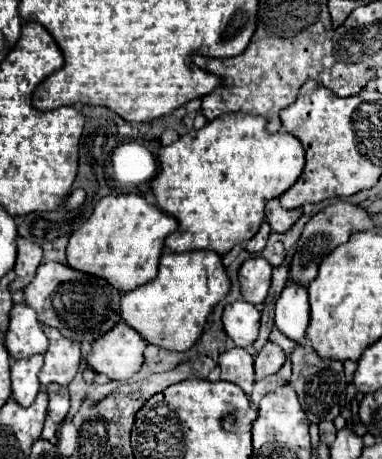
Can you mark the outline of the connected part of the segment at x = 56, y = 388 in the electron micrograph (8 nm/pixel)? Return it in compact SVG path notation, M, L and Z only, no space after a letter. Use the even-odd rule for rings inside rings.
M49 384L47 392L49 392L49 410L41 436L45 440L51 440L57 436L57 430L69 412L69 390L67 386L61 384Z

